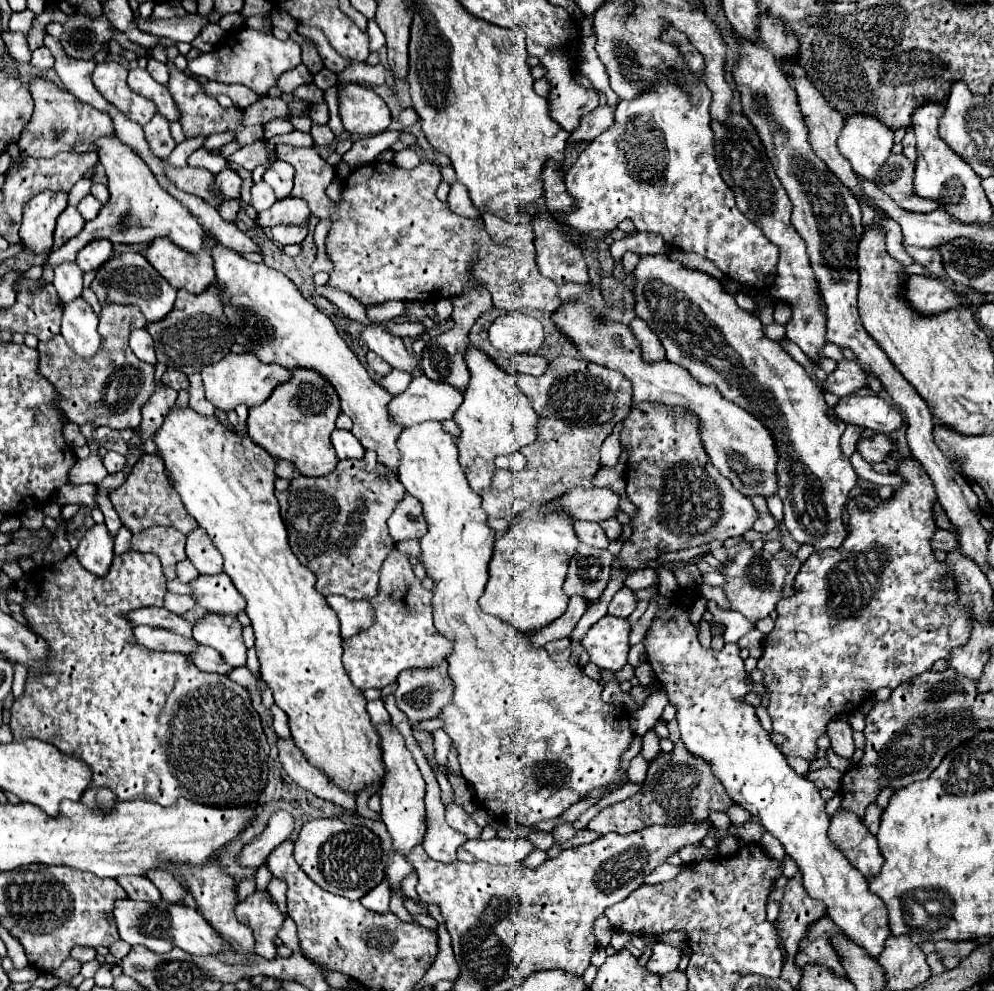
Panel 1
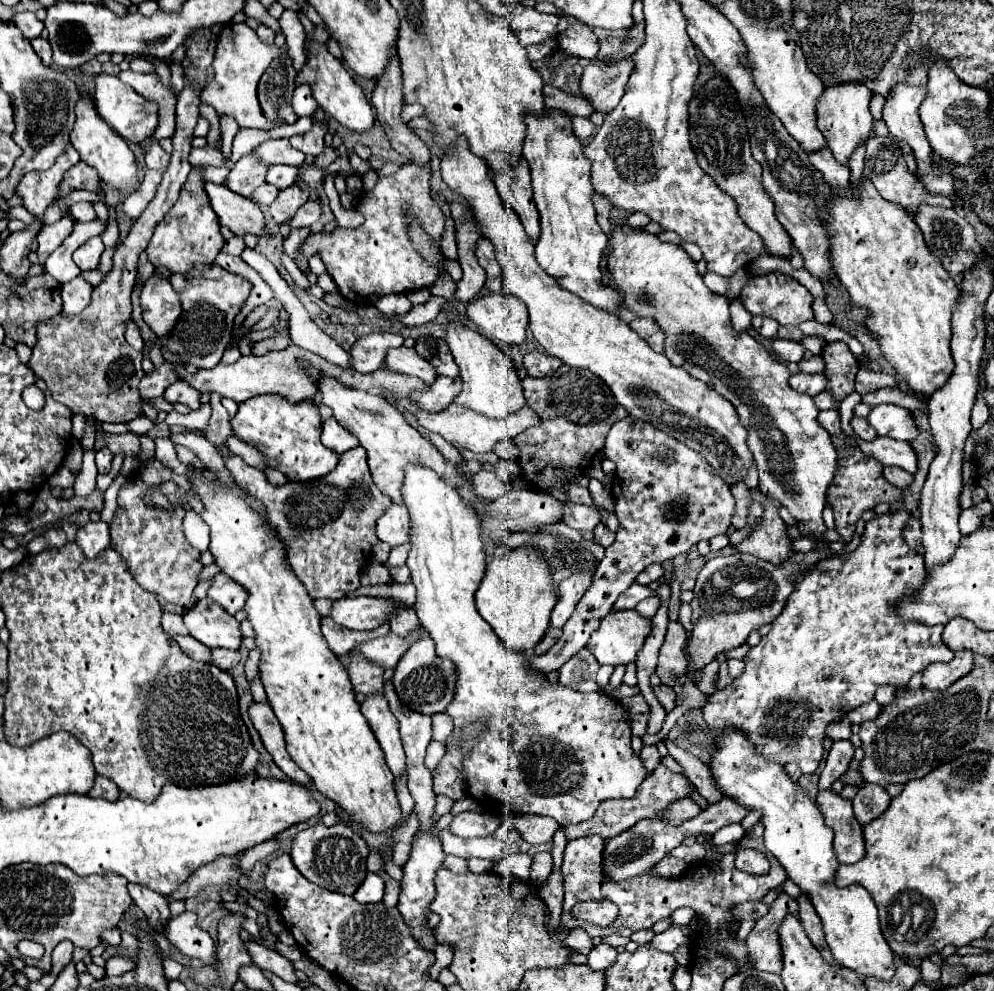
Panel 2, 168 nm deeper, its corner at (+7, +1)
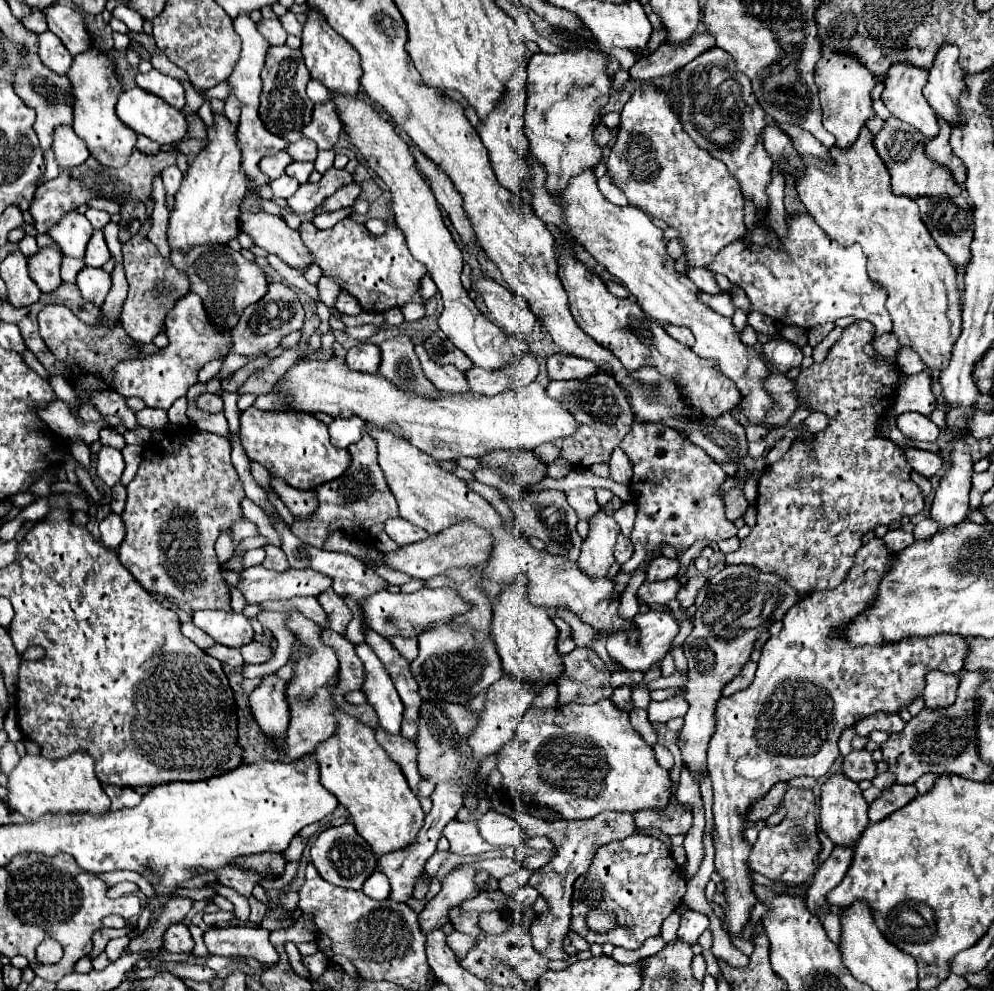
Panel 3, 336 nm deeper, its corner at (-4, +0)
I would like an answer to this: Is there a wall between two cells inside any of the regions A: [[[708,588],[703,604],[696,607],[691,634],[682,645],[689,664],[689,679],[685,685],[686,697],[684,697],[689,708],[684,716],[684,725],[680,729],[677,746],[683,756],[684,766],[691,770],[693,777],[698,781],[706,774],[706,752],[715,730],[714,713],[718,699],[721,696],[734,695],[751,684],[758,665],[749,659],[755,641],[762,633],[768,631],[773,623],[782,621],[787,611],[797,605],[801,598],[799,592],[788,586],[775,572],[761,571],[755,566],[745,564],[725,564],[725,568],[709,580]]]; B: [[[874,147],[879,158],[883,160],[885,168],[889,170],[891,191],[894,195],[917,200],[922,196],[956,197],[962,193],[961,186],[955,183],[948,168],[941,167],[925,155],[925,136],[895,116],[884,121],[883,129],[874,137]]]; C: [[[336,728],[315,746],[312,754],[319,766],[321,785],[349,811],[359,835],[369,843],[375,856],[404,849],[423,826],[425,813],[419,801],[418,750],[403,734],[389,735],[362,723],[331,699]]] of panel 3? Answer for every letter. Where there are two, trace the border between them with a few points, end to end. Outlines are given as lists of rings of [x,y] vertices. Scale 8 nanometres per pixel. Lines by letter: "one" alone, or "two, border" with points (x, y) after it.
A: two, border (749, 659), (722, 688), (722, 695)
B: one
C: two, border (376, 728), (375, 737), (377, 742), (399, 767), (411, 791), (417, 796)

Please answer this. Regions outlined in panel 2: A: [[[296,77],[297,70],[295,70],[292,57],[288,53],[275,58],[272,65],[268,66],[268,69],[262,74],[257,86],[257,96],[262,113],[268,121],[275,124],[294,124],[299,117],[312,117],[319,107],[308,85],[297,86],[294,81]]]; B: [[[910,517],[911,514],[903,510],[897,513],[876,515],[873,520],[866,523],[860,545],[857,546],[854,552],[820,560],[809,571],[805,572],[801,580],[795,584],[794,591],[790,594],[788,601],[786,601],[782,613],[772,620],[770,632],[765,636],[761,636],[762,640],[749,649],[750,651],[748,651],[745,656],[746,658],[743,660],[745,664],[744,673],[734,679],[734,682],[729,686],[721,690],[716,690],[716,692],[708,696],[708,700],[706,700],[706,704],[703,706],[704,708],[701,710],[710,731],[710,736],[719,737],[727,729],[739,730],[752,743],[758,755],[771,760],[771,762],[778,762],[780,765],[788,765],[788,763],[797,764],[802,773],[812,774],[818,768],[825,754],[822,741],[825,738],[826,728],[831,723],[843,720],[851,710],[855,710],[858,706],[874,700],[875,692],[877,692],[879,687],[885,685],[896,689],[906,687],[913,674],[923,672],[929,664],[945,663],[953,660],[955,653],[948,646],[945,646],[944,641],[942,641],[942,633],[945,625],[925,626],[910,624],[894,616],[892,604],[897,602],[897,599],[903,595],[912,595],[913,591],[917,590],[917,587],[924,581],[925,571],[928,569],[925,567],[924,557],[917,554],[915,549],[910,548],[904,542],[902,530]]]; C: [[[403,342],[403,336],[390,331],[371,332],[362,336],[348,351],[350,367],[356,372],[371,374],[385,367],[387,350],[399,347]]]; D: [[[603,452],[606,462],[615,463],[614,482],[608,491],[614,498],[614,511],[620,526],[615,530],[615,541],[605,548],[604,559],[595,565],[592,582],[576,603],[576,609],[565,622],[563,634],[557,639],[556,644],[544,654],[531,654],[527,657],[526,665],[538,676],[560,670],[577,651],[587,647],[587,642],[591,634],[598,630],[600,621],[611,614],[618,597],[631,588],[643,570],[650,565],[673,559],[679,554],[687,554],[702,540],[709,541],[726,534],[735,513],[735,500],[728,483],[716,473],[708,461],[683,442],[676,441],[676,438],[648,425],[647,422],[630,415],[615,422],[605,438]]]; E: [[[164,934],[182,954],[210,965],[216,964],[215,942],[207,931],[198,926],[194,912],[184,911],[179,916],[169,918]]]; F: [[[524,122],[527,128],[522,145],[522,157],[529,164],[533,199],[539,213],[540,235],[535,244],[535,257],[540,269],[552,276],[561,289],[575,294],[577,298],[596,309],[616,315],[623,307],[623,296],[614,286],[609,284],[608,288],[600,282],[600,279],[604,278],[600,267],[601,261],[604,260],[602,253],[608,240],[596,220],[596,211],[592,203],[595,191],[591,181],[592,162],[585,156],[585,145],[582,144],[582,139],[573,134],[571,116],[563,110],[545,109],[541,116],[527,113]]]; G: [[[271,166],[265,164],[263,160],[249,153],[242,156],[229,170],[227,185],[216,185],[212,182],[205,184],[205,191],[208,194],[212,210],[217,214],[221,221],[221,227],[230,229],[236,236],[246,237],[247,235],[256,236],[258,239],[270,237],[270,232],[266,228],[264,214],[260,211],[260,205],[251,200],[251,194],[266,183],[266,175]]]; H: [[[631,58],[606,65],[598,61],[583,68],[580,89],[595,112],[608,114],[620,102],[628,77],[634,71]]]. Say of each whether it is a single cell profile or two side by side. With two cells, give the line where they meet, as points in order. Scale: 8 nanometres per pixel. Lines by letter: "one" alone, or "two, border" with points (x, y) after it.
A: two, border (297, 86), (292, 93), (291, 108), (298, 117)
B: one
C: one
D: one
E: one
F: one
G: two, border (226, 187), (238, 193), (250, 198)
H: one

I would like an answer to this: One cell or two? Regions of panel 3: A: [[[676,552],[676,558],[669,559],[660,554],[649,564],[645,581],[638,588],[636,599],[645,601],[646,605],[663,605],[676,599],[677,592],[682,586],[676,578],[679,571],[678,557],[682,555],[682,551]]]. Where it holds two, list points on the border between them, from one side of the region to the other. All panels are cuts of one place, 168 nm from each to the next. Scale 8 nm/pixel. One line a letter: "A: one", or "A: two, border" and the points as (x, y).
A: two, border (675, 578), (666, 578), (659, 581), (645, 580)

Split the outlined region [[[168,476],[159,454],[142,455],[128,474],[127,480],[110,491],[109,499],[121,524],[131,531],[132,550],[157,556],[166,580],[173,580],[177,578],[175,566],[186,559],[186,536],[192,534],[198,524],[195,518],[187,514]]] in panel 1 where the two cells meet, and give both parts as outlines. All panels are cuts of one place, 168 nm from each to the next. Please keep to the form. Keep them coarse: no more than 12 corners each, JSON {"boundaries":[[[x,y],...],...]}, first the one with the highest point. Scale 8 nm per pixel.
{"boundaries":[[[142,455],[110,491],[131,534],[168,526],[189,536],[187,514],[157,455]],[[168,526],[132,534],[131,547],[157,556],[166,580],[186,559],[186,535]]]}

